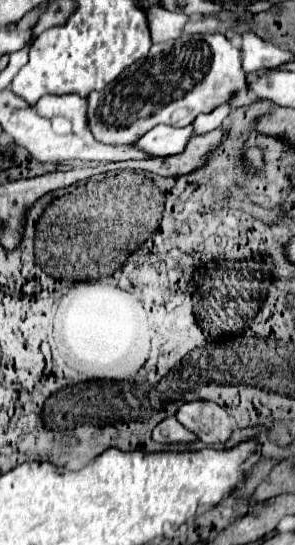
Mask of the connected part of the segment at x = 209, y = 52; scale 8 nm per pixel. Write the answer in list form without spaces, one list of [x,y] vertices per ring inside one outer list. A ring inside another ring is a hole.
[[[213,34],[153,44],[147,58],[129,66],[115,86],[111,84],[103,92],[91,92],[87,102],[87,120],[95,140],[103,144],[133,144],[135,138],[141,138],[159,124],[183,128],[193,124],[199,114],[209,114],[221,104],[231,104],[235,110],[255,100],[245,86],[239,48],[223,34]]]

